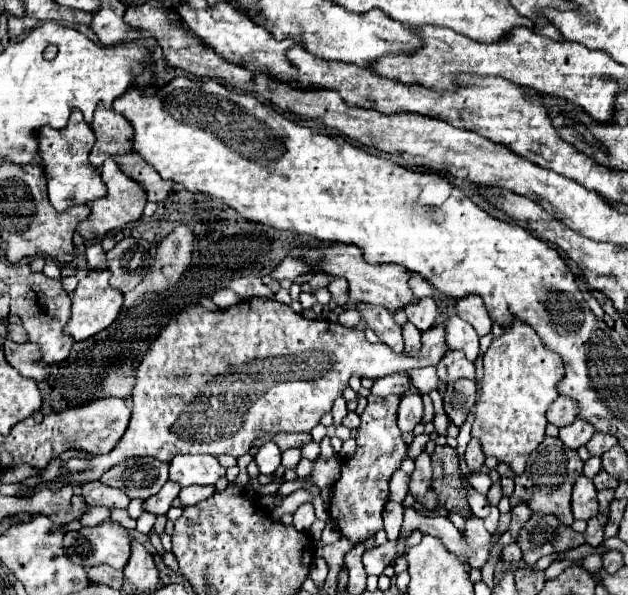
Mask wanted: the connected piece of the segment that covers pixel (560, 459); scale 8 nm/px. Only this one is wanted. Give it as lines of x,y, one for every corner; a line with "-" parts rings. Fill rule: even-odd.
546,437
540,447
528,457
528,465
524,475
514,475
512,469
504,463
500,463
496,467
496,471
502,477
512,477
516,483
516,491
510,497
510,505
516,507
520,503
526,503
530,507
532,513
540,513
540,515
556,515
560,519
562,525
572,525
574,517
570,511
570,495
572,495
572,487
576,483
576,479
582,475
582,459
578,457
576,451
568,449
558,437

